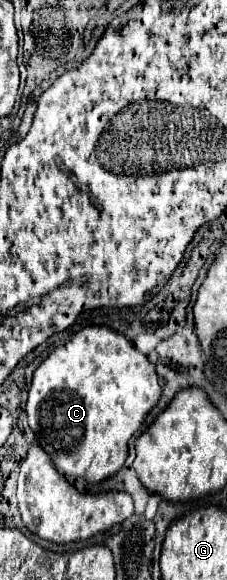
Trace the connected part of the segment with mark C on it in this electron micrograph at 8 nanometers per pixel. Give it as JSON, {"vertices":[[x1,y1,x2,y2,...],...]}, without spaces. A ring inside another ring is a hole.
{"vertices":[[90,325,78,331,68,343,56,347,34,371,28,393,28,421,40,447,52,457,58,471,68,477,82,477,100,483,122,469,128,457,128,439,142,427,150,409,158,403,162,387,154,365,122,333,104,325]]}

